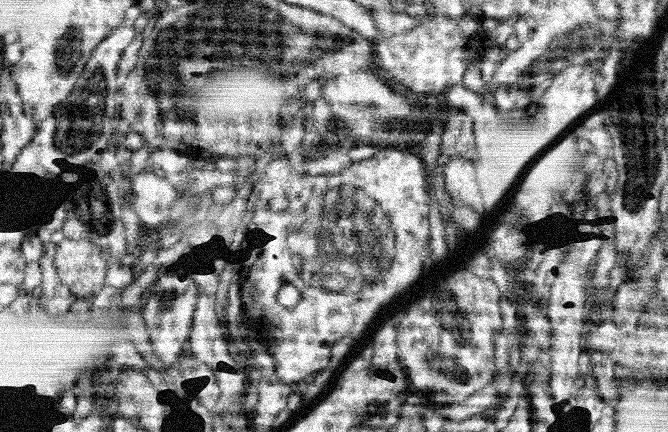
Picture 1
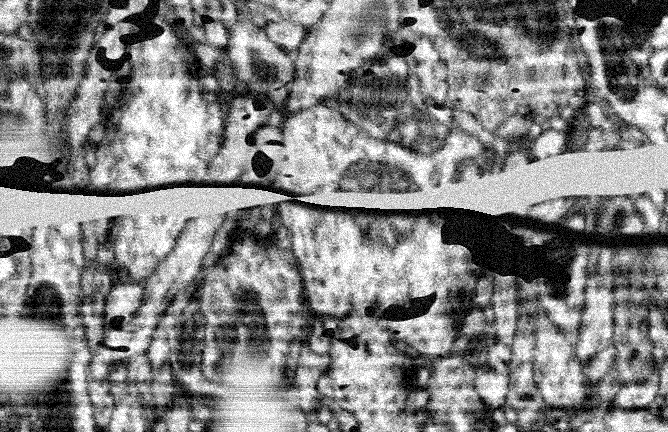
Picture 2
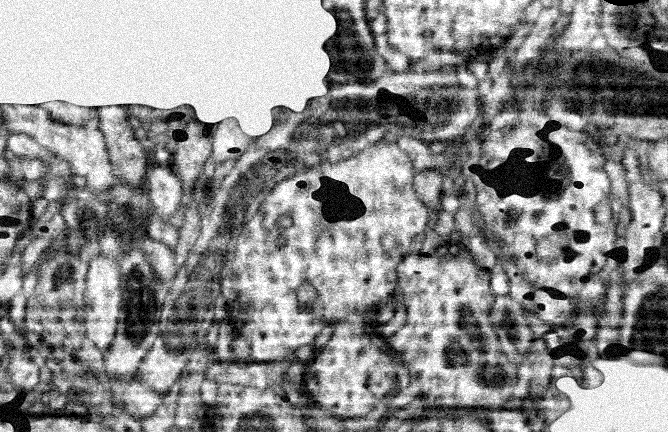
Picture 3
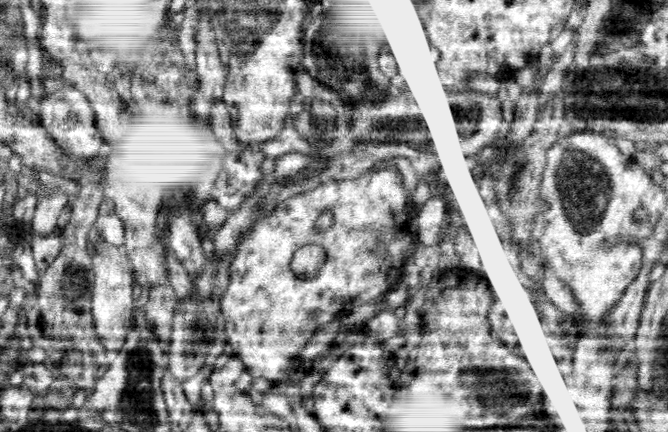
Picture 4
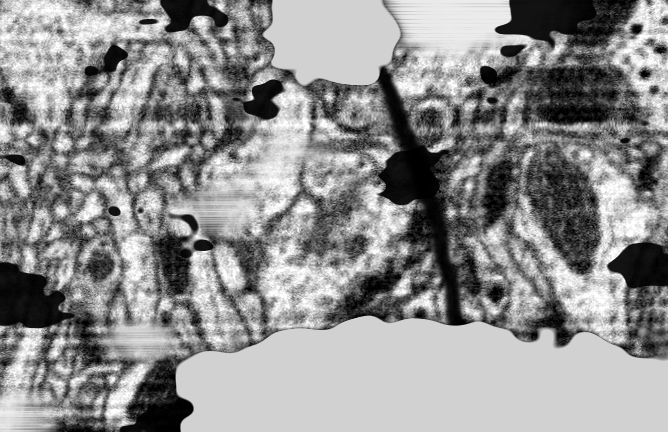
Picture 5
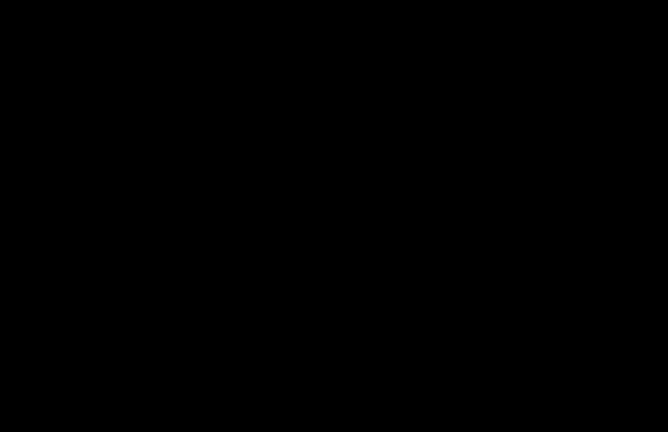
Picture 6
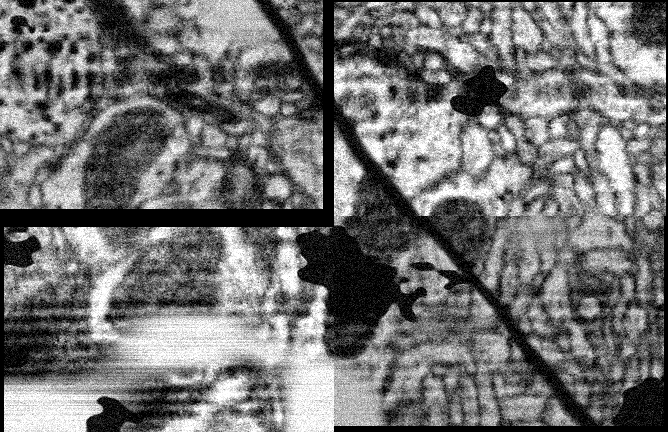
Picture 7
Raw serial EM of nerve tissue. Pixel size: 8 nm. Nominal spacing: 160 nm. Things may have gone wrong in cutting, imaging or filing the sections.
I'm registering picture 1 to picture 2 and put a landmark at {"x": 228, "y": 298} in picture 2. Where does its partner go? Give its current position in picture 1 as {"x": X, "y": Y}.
{"x": 456, "y": 293}

